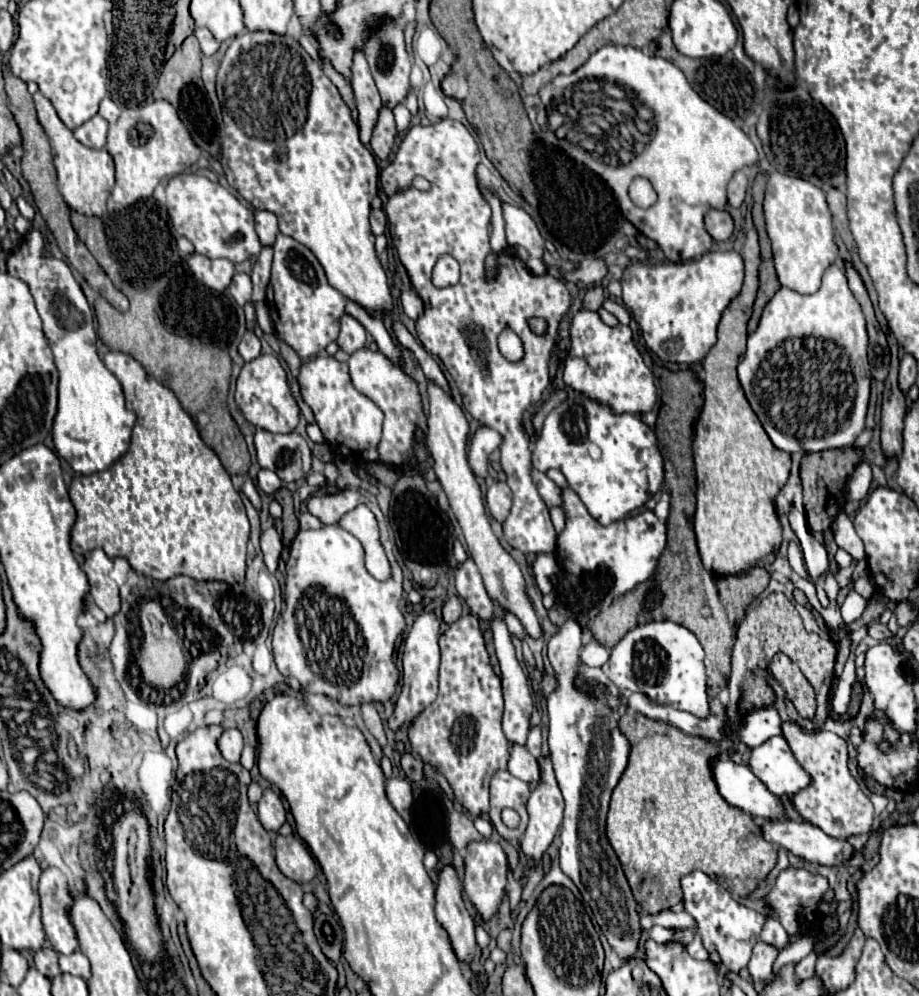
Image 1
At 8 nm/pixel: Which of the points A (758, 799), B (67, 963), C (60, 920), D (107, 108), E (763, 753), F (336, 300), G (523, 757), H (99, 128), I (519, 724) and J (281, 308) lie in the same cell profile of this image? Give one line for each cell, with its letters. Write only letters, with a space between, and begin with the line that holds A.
A
B
C
D
E
F J
G
H
I

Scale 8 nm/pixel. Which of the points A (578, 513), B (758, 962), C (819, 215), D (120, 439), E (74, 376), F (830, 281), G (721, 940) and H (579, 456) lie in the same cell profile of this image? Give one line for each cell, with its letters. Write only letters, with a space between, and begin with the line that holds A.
A
B
C
D E
F
G
H

